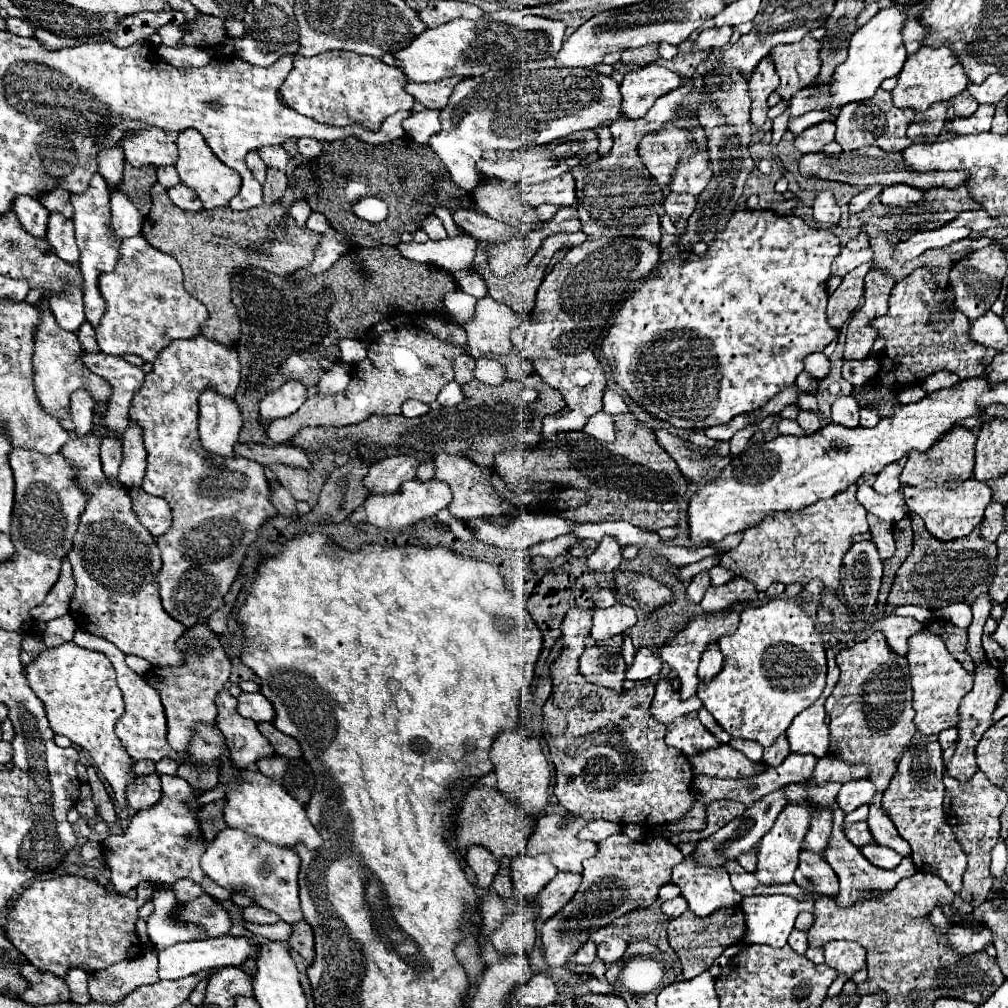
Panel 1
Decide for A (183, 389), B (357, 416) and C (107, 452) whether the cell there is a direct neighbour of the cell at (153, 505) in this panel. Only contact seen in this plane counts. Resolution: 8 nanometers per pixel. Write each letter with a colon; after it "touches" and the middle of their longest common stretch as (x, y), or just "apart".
A: touches (166, 502)
B: apart
C: apart

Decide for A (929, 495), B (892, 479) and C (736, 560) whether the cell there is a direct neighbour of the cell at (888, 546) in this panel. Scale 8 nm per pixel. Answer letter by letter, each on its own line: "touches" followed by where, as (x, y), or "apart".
A: apart
B: apart
C: touches (866, 522)

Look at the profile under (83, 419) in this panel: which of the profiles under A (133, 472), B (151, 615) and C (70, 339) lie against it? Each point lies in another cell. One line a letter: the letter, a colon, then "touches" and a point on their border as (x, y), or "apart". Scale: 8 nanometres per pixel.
A: apart
B: touches (81, 437)
C: touches (69, 405)

